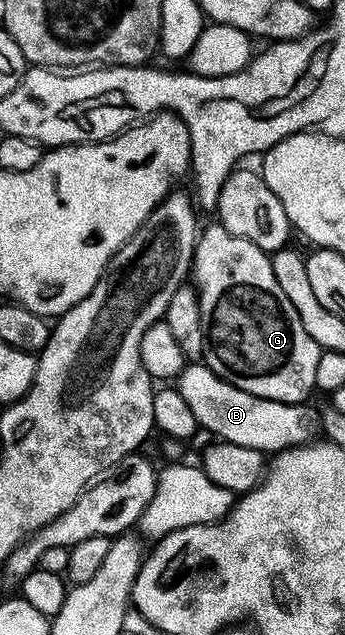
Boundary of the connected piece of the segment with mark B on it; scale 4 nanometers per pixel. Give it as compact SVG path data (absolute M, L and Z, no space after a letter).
M186 364L175 379L175 389L183 396L183 400L187 400L202 431L210 430L214 434L212 436L214 439L239 444L243 448L255 448L262 452L289 450L292 446L306 445L319 430L318 411L316 409L313 411L309 404L276 402L251 396L251 392L243 392L243 388L235 388L235 384L223 380L210 366L204 364Z

